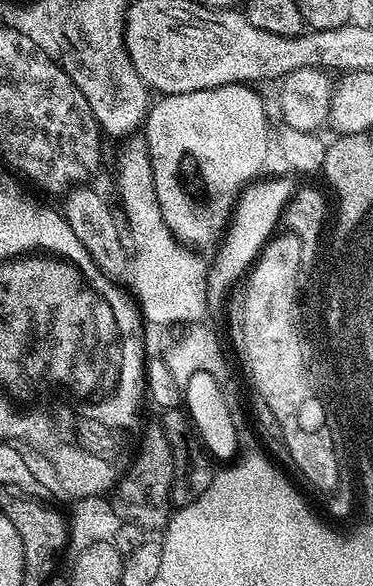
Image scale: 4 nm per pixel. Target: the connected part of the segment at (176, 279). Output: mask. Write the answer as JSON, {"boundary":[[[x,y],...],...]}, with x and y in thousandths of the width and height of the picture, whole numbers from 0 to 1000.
{"boundary":[[[365,225],[327,249],[319,287],[314,285],[314,345],[330,350],[324,365],[338,372],[346,396],[357,403],[346,480],[351,478],[351,488],[362,493],[357,509],[367,527],[391,548],[397,543],[408,558],[531,551],[555,534],[558,449],[542,447],[531,432],[472,411],[432,369],[391,234]]]}

